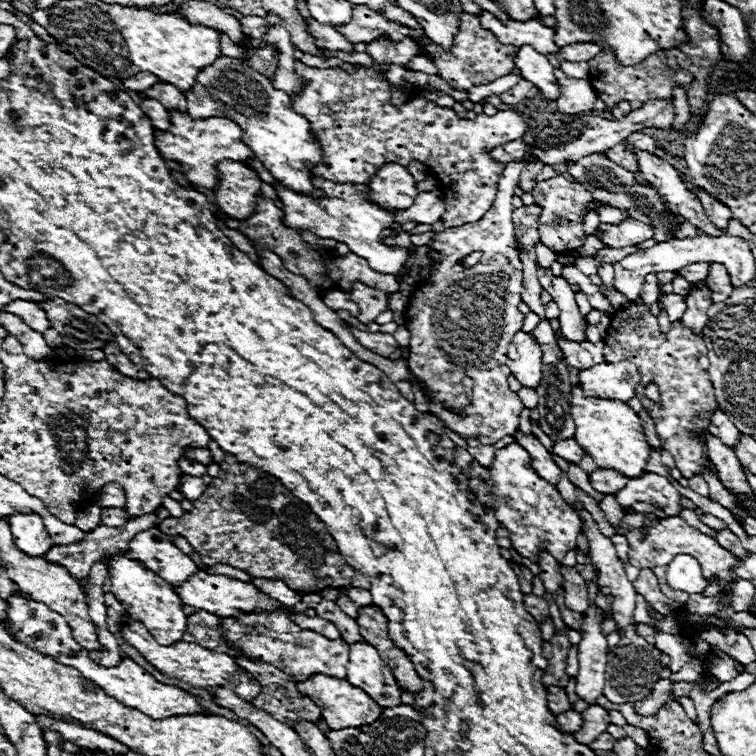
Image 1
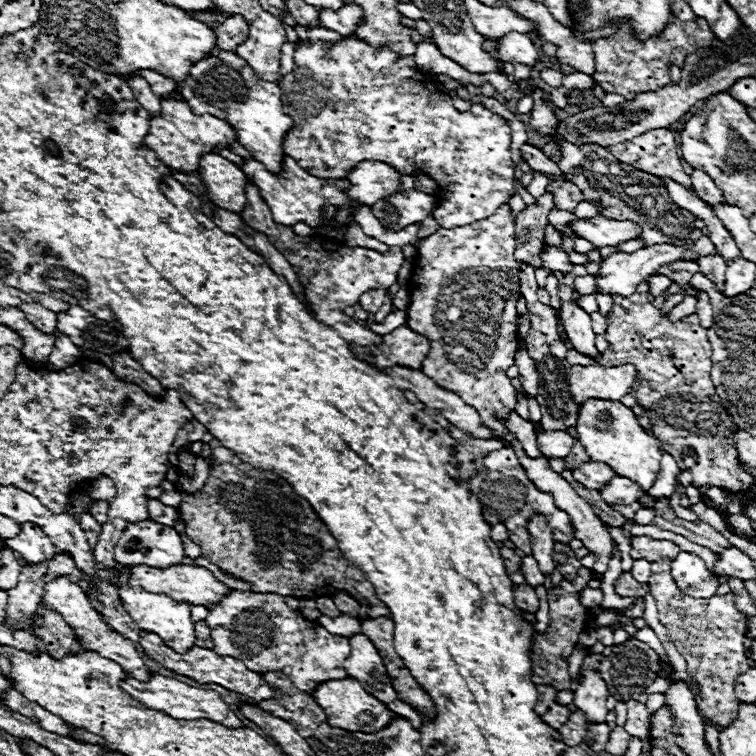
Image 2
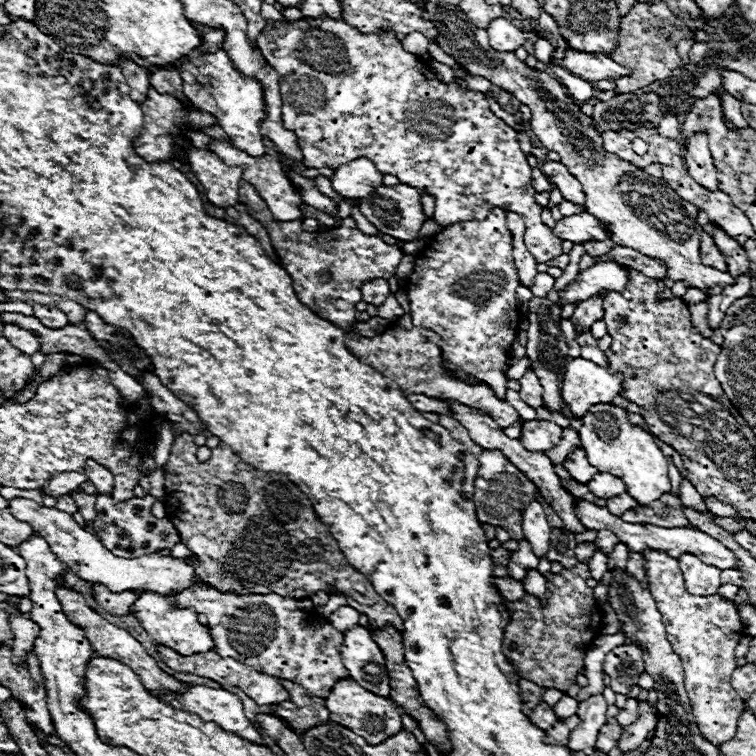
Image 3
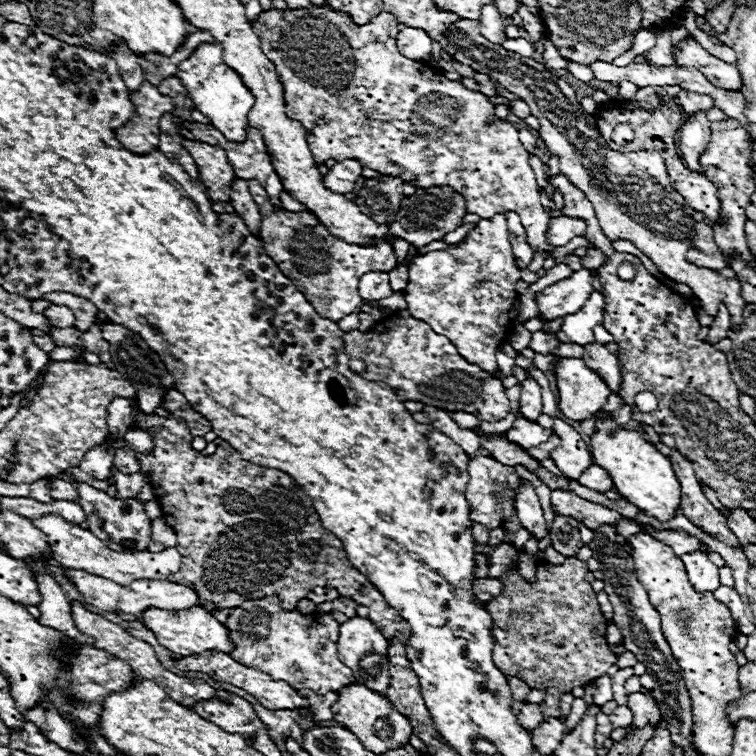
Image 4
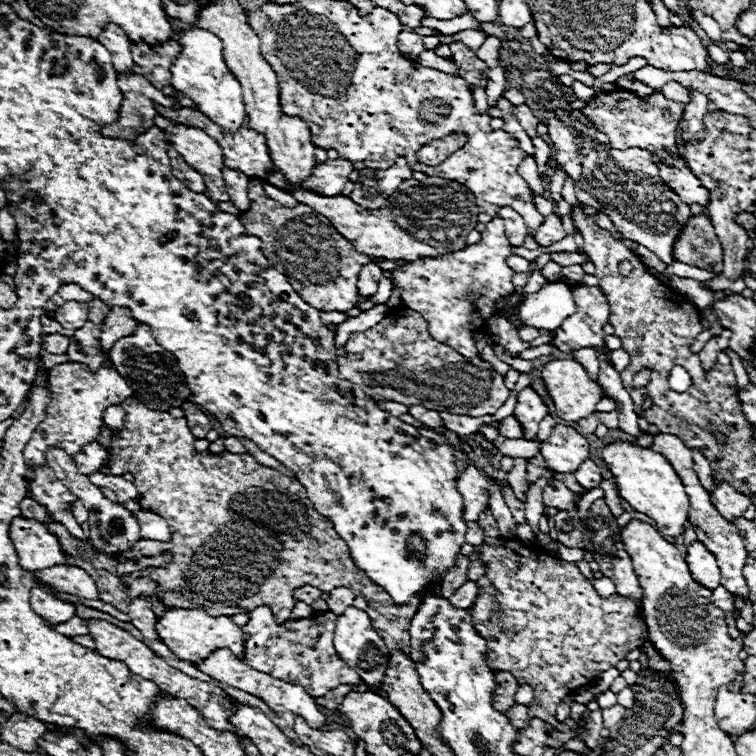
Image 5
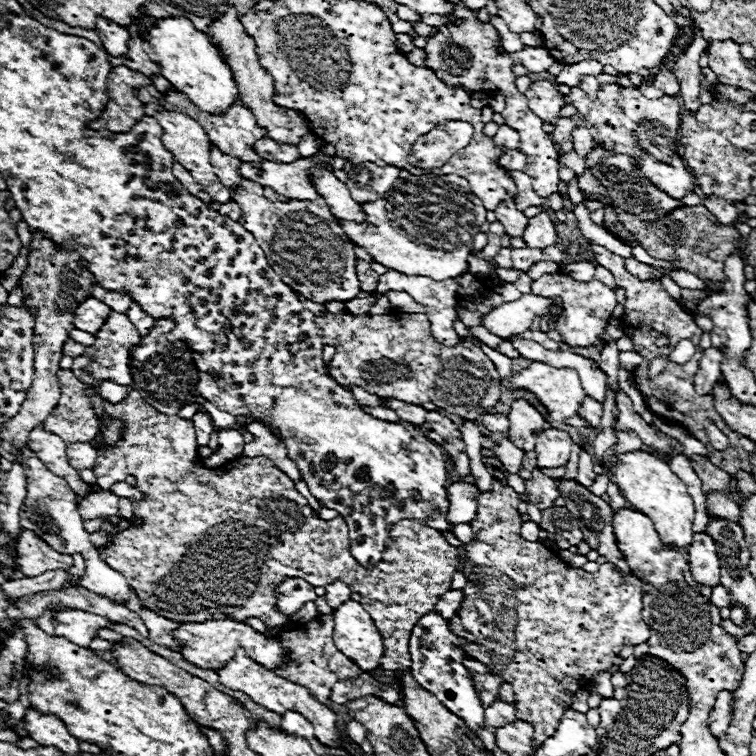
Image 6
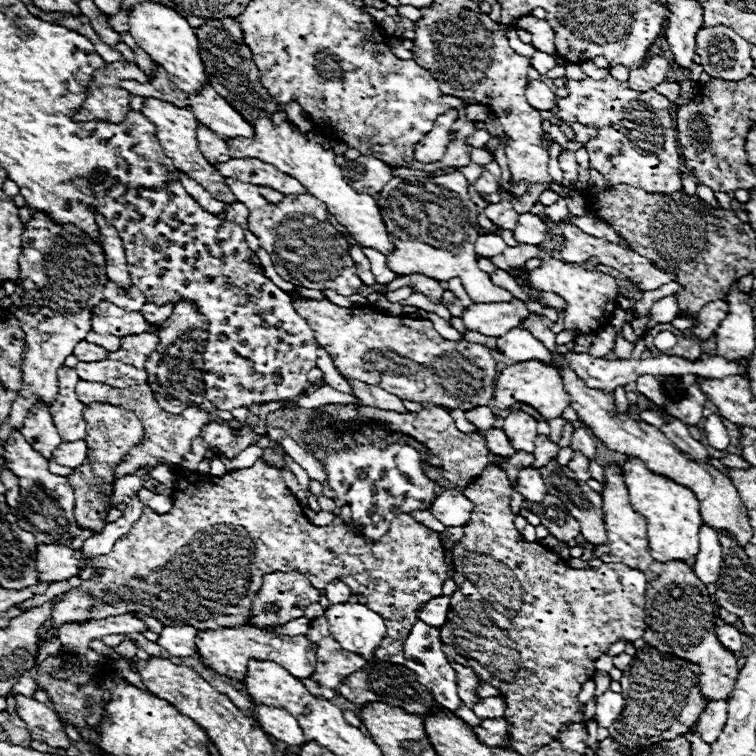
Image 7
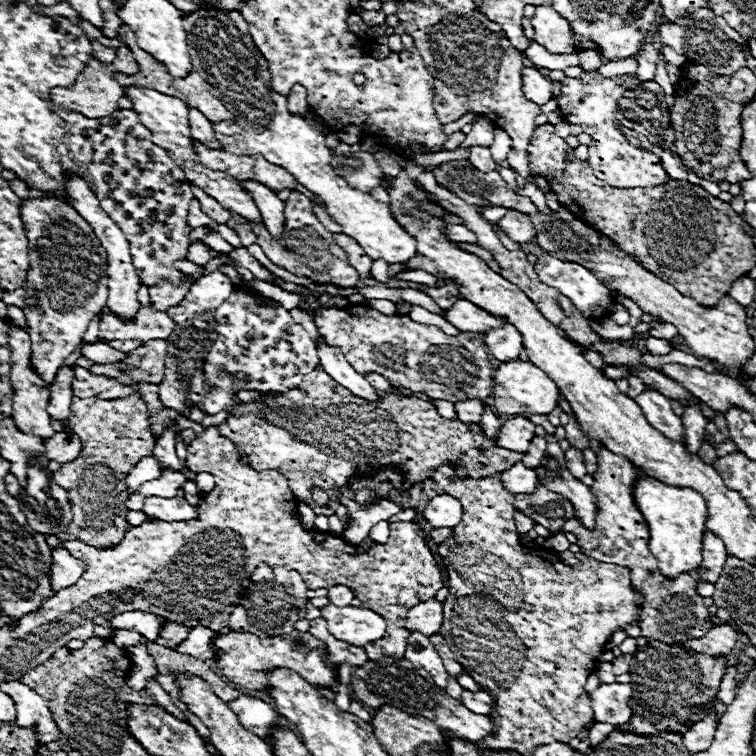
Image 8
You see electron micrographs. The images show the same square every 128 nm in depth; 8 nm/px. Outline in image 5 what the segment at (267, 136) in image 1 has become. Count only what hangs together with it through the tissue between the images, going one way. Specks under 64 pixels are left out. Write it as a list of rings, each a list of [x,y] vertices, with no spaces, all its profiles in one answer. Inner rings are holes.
[[[200,28],[192,30],[178,30],[176,40],[180,42],[182,50],[180,56],[174,58],[170,66],[170,84],[184,92],[202,114],[208,114],[212,122],[218,126],[224,126],[226,130],[238,130],[244,120],[244,100],[242,100],[242,86],[234,78],[234,74],[228,70],[224,56],[222,56],[222,42]]]

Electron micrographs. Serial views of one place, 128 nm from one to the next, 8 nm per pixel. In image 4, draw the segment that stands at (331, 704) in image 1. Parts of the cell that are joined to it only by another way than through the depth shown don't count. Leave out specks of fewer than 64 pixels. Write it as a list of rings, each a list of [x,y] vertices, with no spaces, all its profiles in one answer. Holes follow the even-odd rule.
[[[360,684],[344,686],[344,690],[338,690],[338,694],[340,694],[338,702],[332,704],[334,720],[344,724],[348,730],[352,730],[360,738],[364,748],[368,748],[376,754],[384,754],[392,748],[396,750],[396,746],[404,746],[410,742],[412,726],[410,726],[408,718],[402,716],[384,696],[380,696]]]

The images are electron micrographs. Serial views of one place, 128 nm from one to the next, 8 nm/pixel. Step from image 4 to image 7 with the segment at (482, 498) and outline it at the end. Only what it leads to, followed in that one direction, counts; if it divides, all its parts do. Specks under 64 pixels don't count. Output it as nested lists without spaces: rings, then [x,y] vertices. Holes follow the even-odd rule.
[[[446,490],[434,498],[430,514],[444,526],[464,526],[472,512],[472,502],[460,490]]]

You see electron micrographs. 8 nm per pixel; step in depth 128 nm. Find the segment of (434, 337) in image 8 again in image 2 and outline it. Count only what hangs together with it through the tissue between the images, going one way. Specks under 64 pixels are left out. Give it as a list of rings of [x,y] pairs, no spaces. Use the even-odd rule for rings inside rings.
[[[402,324],[394,332],[382,336],[380,346],[358,346],[352,342],[348,346],[352,346],[352,354],[356,354],[360,360],[374,356],[374,364],[380,370],[390,366],[408,366],[412,370],[422,370],[422,360],[430,350],[430,340],[410,330],[408,324]],[[512,412],[512,414],[504,420],[504,424],[508,426],[510,432],[514,432],[514,436],[520,440],[520,444],[524,446],[524,450],[526,450],[528,456],[532,456],[532,458],[542,456],[540,450],[538,450],[538,446],[536,446],[534,424],[532,424],[530,420],[524,420],[524,418],[520,418],[516,412]]]

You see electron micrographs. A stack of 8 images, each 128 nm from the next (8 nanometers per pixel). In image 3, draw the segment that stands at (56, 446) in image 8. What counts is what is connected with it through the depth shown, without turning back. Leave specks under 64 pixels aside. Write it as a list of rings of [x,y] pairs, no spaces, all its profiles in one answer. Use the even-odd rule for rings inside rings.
[[[88,460],[84,464],[84,472],[90,478],[90,482],[98,488],[98,494],[110,494],[112,492],[112,488],[114,488],[114,474],[106,466],[100,466],[98,462]]]

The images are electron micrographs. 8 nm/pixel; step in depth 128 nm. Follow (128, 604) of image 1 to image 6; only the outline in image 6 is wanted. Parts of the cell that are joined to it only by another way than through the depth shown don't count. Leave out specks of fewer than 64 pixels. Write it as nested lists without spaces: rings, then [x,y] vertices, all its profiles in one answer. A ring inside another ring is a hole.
[[[208,620],[208,622],[196,622],[196,624],[182,622],[180,628],[174,632],[174,638],[178,638],[184,644],[180,654],[188,662],[192,662],[200,668],[206,668],[206,670],[224,668],[226,662],[230,662],[234,658],[238,648],[244,648],[252,660],[256,660],[262,666],[268,666],[272,670],[276,670],[276,666],[282,666],[286,660],[290,660],[288,652],[284,652],[284,646],[276,638],[266,638],[264,634],[250,628],[248,624],[240,624],[234,620]]]

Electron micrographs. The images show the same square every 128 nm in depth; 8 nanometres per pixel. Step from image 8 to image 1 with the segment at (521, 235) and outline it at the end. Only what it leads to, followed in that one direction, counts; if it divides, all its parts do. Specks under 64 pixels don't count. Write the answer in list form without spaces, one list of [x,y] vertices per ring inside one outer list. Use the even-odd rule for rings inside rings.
[[[626,218],[624,222],[620,224],[598,224],[594,236],[604,244],[604,246],[610,246],[610,248],[624,248],[624,246],[634,246],[634,244],[640,244],[648,238],[652,238],[654,230],[644,224],[644,222],[638,222],[638,220],[632,220],[632,218]]]

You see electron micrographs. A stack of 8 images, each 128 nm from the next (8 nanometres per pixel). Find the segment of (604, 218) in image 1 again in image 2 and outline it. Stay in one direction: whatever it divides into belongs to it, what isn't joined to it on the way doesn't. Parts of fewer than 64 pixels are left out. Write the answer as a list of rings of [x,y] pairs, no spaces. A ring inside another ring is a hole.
[[[586,201],[582,202],[582,204],[578,204],[573,213],[580,219],[592,218],[600,215],[597,208]]]

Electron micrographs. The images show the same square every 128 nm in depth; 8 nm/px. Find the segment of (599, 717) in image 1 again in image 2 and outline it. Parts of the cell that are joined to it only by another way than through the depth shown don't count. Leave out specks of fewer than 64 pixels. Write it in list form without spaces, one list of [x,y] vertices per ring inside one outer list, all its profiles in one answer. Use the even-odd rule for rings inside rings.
[[[580,710],[572,712],[568,722],[564,726],[560,726],[558,730],[560,730],[560,738],[564,738],[564,742],[568,742],[568,746],[580,744],[588,732],[588,722],[586,722],[584,712],[580,712]]]

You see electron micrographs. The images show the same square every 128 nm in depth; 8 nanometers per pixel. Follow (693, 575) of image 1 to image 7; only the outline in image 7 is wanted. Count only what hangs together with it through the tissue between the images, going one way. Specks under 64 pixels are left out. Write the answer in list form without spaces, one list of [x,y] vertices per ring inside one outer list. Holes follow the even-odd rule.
[[[710,526],[700,528],[700,552],[694,560],[694,574],[704,584],[714,584],[722,568],[722,544],[718,532]]]

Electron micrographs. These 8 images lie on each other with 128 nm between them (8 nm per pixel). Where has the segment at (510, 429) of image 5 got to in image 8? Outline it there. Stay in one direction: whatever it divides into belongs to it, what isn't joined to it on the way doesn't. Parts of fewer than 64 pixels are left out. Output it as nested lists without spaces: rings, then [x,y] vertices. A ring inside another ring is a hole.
[[[468,400],[468,402],[456,402],[454,404],[456,416],[460,422],[480,422],[482,416],[482,402],[480,400]]]

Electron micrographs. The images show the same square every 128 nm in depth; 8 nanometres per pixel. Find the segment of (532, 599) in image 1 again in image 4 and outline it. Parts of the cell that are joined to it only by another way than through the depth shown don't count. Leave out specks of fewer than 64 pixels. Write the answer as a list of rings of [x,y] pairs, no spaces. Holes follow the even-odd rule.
[[[478,578],[476,582],[472,582],[472,592],[476,596],[476,600],[480,602],[488,602],[492,596],[500,594],[500,582],[496,578]]]

